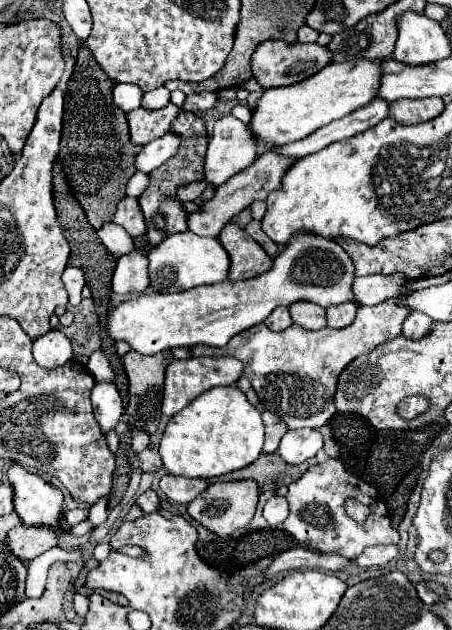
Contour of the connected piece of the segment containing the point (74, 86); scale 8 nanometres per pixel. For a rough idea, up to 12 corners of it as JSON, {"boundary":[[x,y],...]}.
{"boundary":[[81,42],[59,162],[95,230],[141,150]]}

